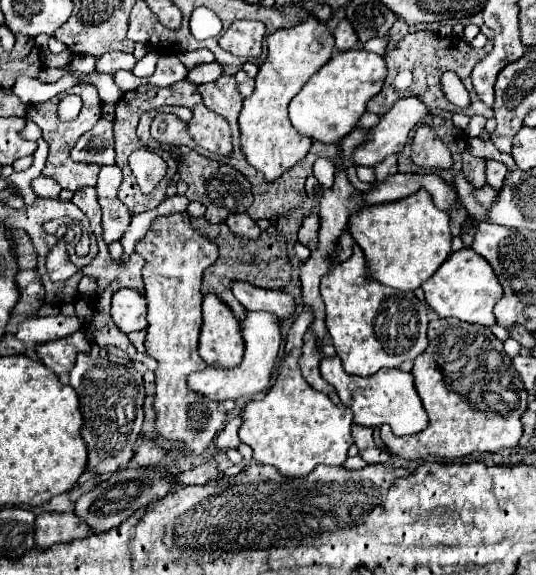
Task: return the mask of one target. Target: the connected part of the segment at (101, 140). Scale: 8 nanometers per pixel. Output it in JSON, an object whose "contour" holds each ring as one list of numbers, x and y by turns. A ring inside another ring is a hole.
{"contour":[[100,119,98,125,86,131,72,147,74,161,88,161,96,165,116,165,114,161,114,131,108,119]]}

